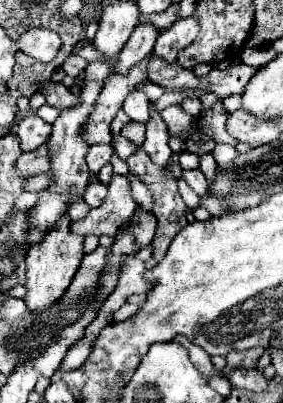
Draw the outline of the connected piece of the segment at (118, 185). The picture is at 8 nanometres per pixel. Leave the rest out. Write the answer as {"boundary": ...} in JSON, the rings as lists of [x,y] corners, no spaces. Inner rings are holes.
{"boundary":[[[112,175],[112,181],[108,183],[108,195],[102,201],[100,207],[90,209],[90,213],[72,223],[72,233],[78,235],[116,235],[118,227],[128,221],[138,205],[132,199],[130,191],[130,179],[124,175]]]}

